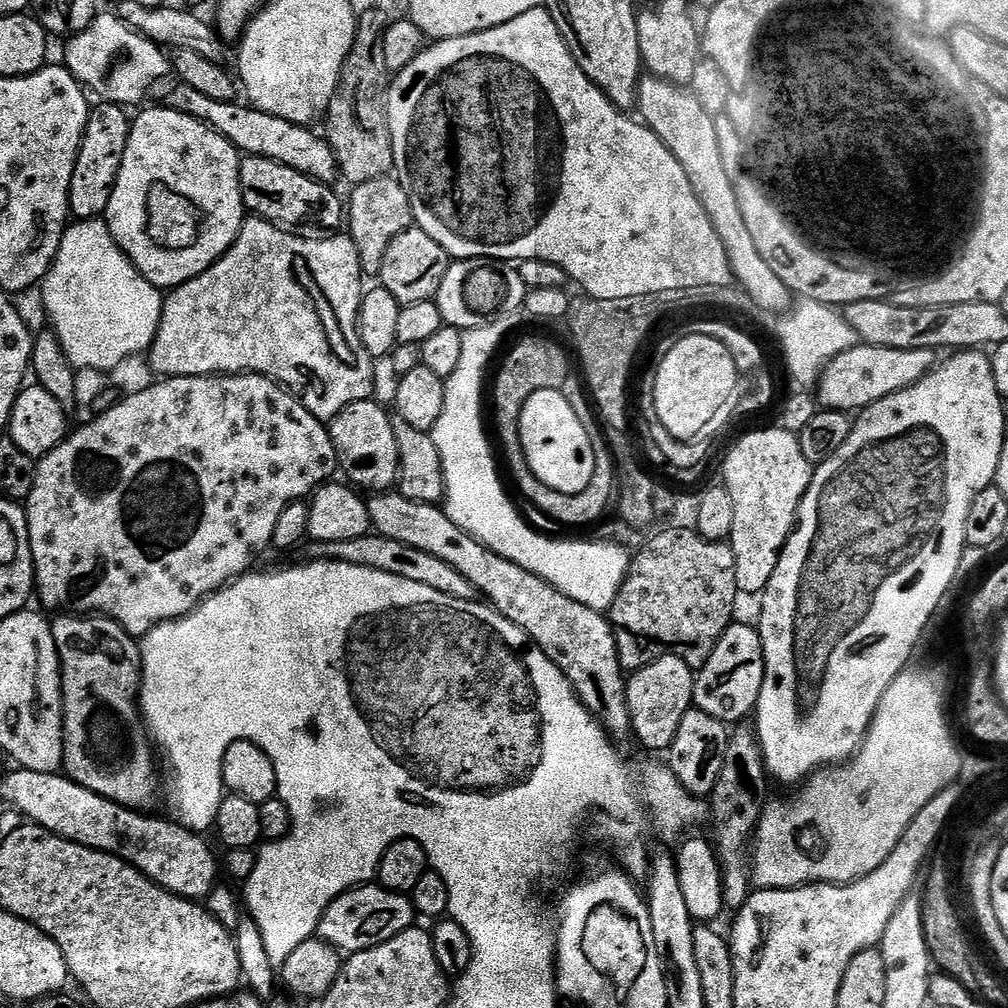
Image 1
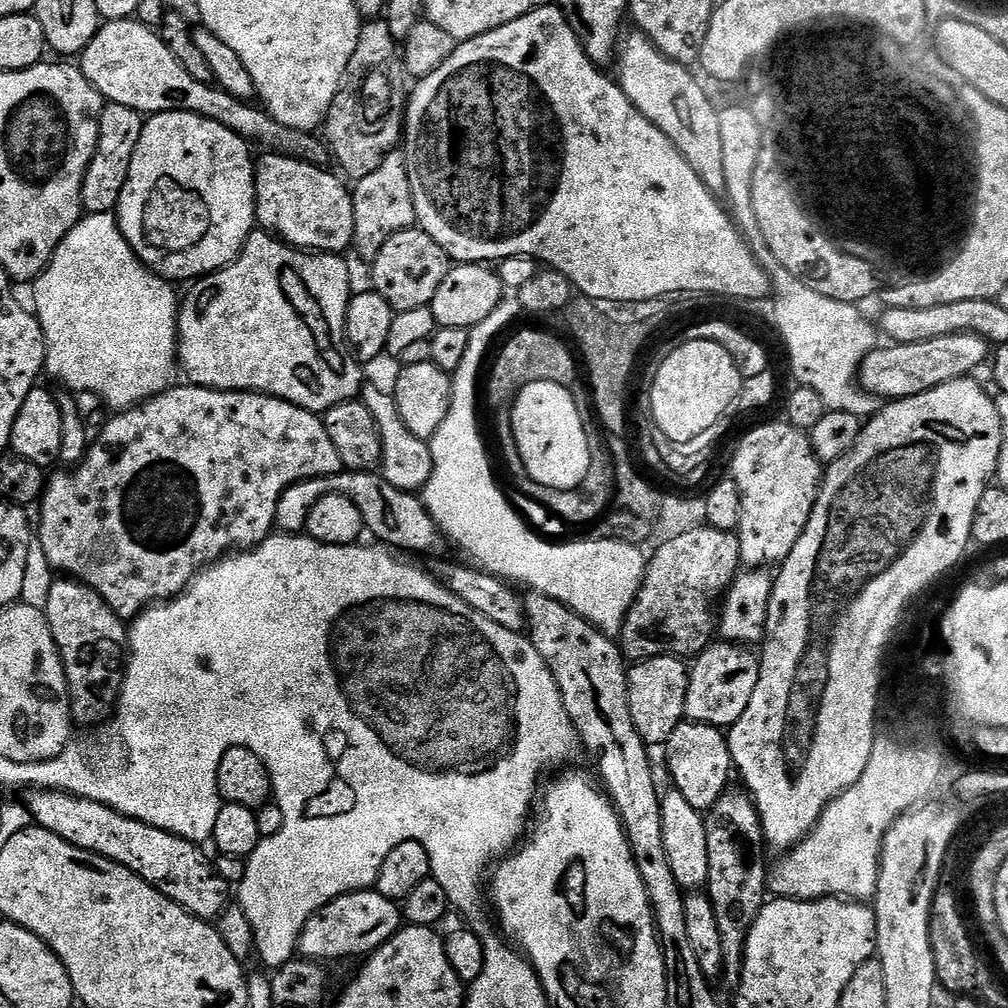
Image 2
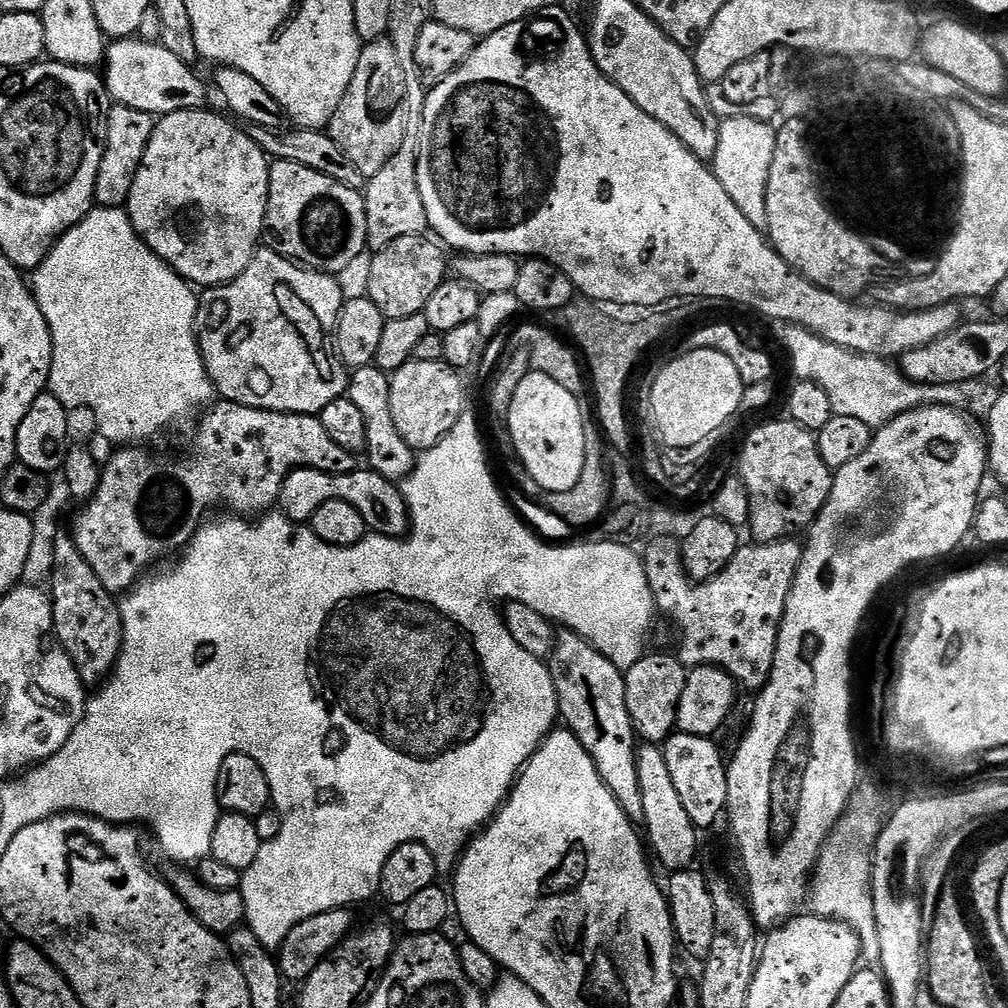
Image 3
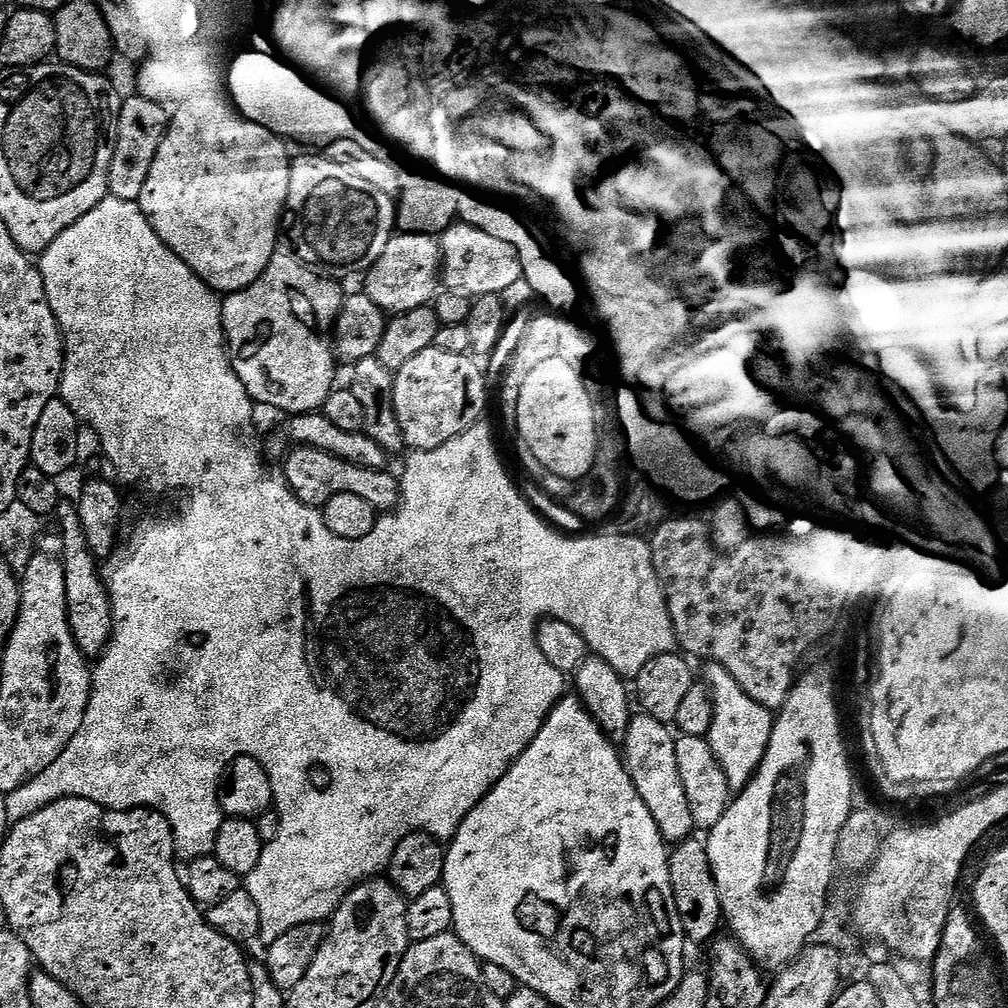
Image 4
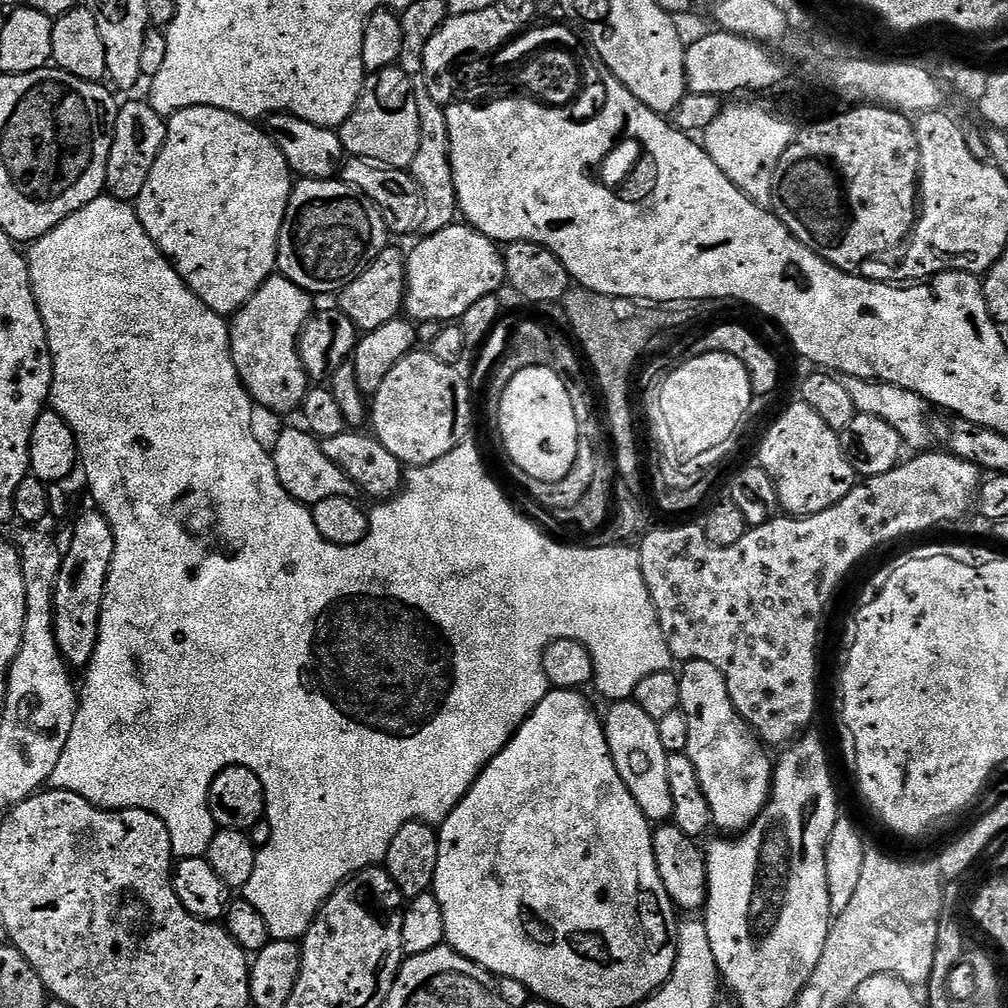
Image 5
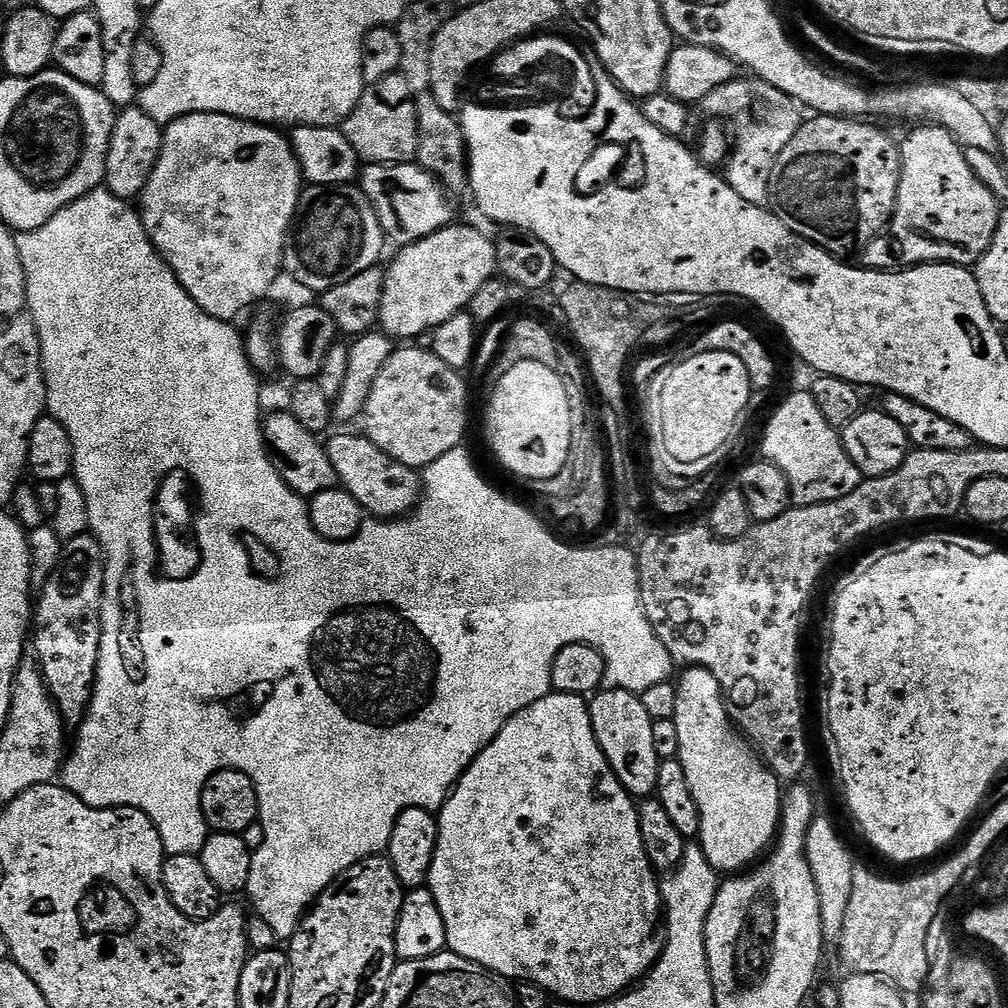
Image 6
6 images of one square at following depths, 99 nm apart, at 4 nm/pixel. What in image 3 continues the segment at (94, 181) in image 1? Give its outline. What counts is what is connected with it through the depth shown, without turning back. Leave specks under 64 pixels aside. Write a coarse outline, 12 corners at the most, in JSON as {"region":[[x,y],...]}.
{"region":[[109,107],[96,204],[124,208],[156,120]]}

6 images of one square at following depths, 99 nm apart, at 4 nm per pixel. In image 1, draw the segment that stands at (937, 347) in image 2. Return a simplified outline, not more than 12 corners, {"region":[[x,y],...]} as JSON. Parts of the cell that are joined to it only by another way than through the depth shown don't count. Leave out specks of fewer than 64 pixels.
{"region":[[860,344],[821,370],[818,400],[852,414],[918,382],[930,350]]}

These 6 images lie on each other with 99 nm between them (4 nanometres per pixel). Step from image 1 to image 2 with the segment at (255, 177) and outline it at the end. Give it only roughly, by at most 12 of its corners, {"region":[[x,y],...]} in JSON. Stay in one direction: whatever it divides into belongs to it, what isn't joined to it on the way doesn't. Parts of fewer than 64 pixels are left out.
{"region":[[293,156],[255,161],[257,225],[347,253],[349,185]]}

